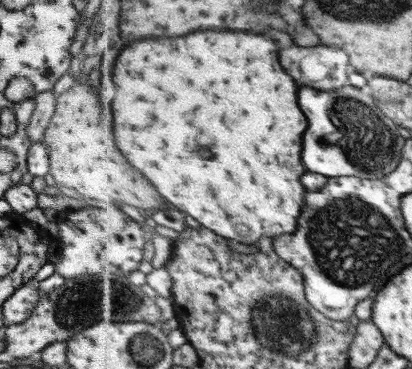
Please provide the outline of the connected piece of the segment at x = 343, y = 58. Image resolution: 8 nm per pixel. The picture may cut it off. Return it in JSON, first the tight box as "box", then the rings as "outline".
{"box":[282,45,352,90],"outline":[[[298,45],[284,50],[282,64],[298,84],[306,84],[320,90],[336,90],[350,84],[348,74],[352,70],[349,54],[340,47]]]}

